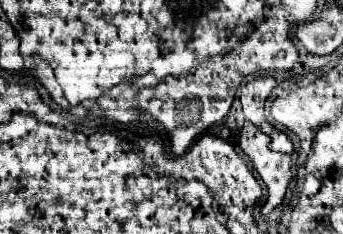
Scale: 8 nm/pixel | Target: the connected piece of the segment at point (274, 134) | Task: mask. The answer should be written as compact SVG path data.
M271 128L271 132L267 130L267 134L269 134L271 140L273 140L273 144L271 144L273 150L277 150L277 152L293 152L293 144L287 144L287 138L285 138L279 130Z

